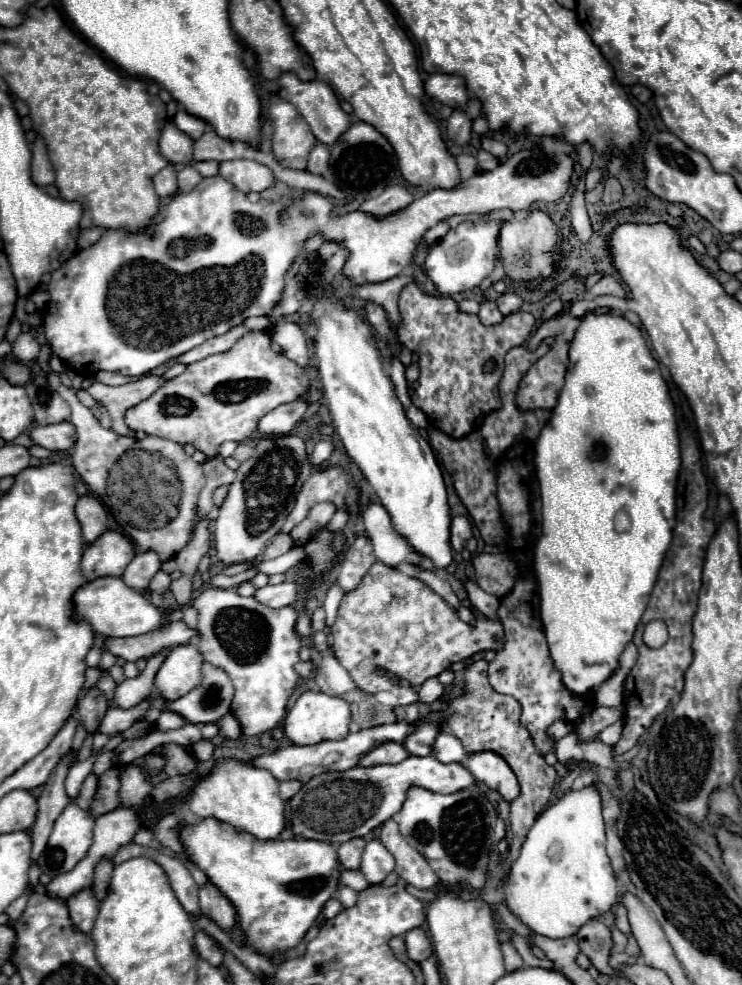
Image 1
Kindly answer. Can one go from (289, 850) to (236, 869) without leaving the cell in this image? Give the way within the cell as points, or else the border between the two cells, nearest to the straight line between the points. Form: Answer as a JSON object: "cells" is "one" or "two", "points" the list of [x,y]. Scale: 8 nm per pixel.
{"cells":"one","points":[[258,871]]}

